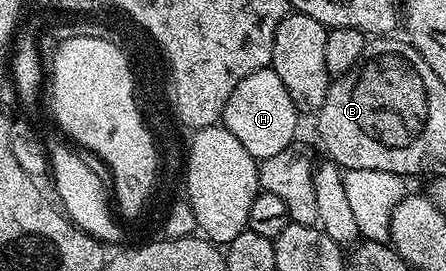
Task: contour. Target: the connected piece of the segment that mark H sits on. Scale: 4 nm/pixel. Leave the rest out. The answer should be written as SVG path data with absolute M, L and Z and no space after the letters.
M266 69L251 73L251 77L243 77L243 81L235 85L235 93L227 97L223 125L243 141L243 149L247 149L253 159L260 161L275 157L275 153L283 153L283 149L298 138L297 118L299 112L291 101L291 93L287 93L283 81L279 81L272 69Z

